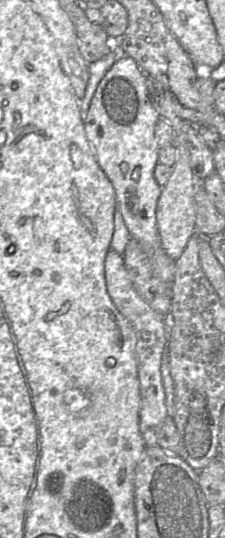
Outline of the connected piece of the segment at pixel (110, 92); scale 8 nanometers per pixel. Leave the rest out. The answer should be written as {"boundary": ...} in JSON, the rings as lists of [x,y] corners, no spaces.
{"boundary":[[[120,54],[96,89],[84,120],[84,127],[96,160],[114,187],[116,204],[121,210],[131,238],[144,246],[149,254],[156,276],[173,289],[175,261],[162,248],[157,226],[157,204],[162,187],[158,185],[154,177],[154,169],[159,163],[159,147],[155,141],[155,125],[160,118],[158,107],[148,94],[147,75],[132,58]]]}

